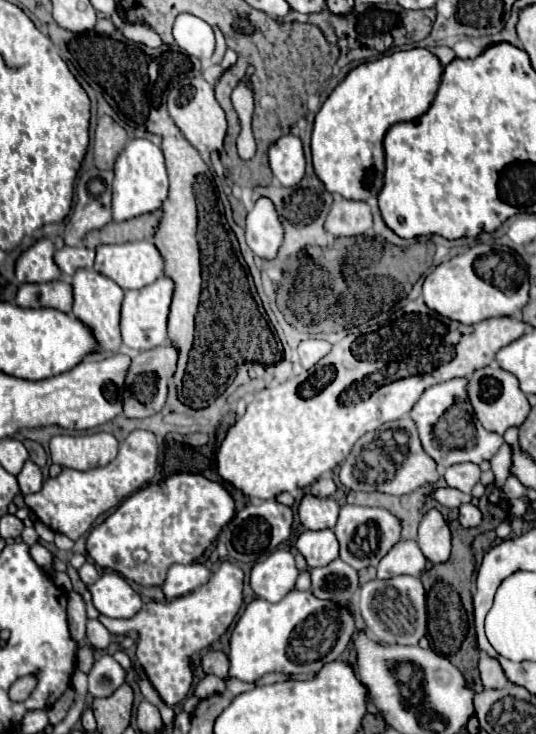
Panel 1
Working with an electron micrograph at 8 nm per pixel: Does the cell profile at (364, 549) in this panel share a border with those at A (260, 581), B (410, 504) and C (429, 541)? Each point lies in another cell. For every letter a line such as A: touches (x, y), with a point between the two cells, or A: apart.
A: apart
B: touches (382, 508)
C: apart

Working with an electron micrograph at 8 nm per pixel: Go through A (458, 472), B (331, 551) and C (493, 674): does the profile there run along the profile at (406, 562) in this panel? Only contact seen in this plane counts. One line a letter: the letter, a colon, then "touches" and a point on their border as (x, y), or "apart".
A: apart
B: apart
C: apart

